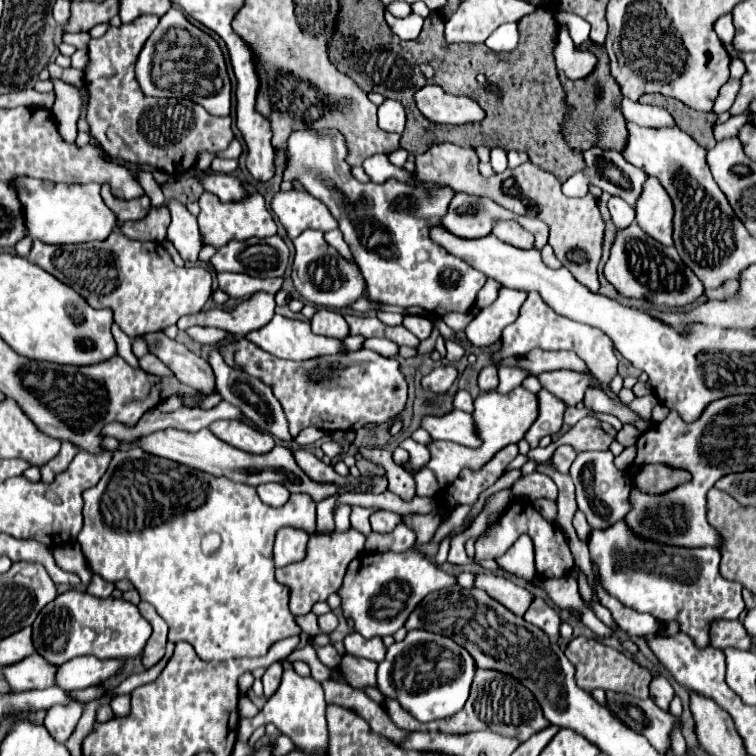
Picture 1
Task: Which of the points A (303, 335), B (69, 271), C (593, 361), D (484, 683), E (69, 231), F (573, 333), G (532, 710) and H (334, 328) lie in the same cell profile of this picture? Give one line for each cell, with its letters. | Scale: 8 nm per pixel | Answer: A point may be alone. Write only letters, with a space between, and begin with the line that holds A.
A
B
C F
D G
E
H

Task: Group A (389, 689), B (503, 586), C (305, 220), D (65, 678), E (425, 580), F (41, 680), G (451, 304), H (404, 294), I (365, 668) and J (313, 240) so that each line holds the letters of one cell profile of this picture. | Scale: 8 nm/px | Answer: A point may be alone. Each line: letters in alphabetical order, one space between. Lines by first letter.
A
B
C
D
E
F
G H
I
J

